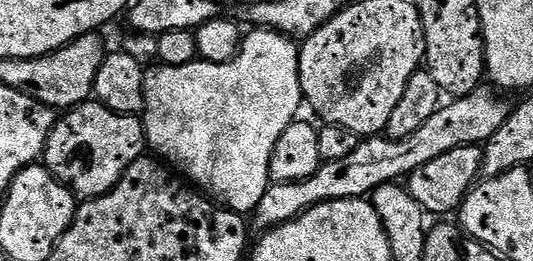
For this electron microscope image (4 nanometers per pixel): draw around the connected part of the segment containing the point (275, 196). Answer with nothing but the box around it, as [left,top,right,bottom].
[254,86,513,230]

